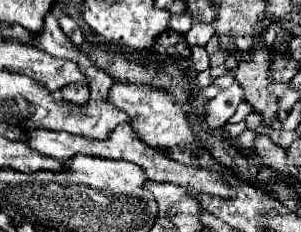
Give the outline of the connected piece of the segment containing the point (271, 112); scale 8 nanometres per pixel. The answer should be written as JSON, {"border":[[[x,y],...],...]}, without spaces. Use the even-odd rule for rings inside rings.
{"border":[[[257,48],[245,60],[239,60],[237,66],[237,82],[245,88],[245,100],[265,116],[267,124],[279,116],[279,102],[269,90],[273,84],[273,78],[269,78],[269,58],[269,48]]]}

